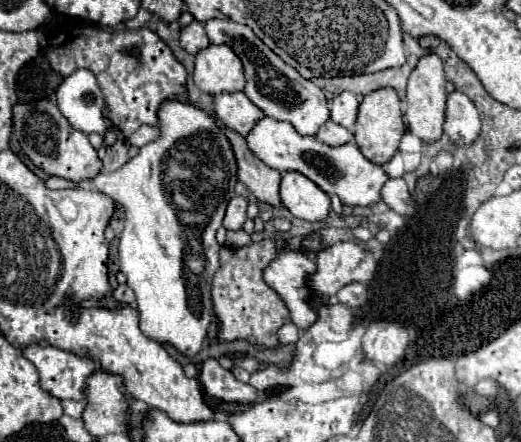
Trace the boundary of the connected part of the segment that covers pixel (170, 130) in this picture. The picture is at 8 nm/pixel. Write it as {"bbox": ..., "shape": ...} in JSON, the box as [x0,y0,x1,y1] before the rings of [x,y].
{"bbox":[92,100,238,356],"shape":[[[164,100],[158,108],[158,128],[160,128],[160,136],[156,140],[152,140],[150,144],[142,146],[138,150],[138,154],[134,158],[130,158],[124,166],[120,166],[118,170],[110,172],[110,174],[98,174],[92,184],[96,190],[112,196],[122,208],[124,208],[124,214],[126,214],[126,222],[124,222],[124,230],[122,230],[122,236],[120,236],[120,244],[118,244],[118,254],[120,254],[120,270],[124,272],[124,276],[128,278],[128,286],[134,290],[136,294],[136,300],[138,300],[138,312],[140,312],[140,330],[154,340],[154,334],[160,334],[158,340],[164,344],[172,344],[176,346],[182,354],[186,356],[196,356],[202,346],[204,346],[204,340],[206,340],[206,332],[208,332],[208,326],[212,322],[212,298],[210,298],[210,286],[212,286],[212,276],[214,272],[218,270],[220,266],[220,260],[218,260],[218,250],[220,250],[220,244],[216,242],[216,230],[222,226],[222,220],[224,220],[224,212],[226,212],[226,206],[230,202],[230,198],[234,196],[234,188],[236,188],[236,182],[238,182],[238,164],[236,164],[236,158],[234,158],[234,150],[224,134],[224,126],[218,126],[216,120],[204,112],[202,108],[190,104],[190,102],[182,102],[182,100]]]}

